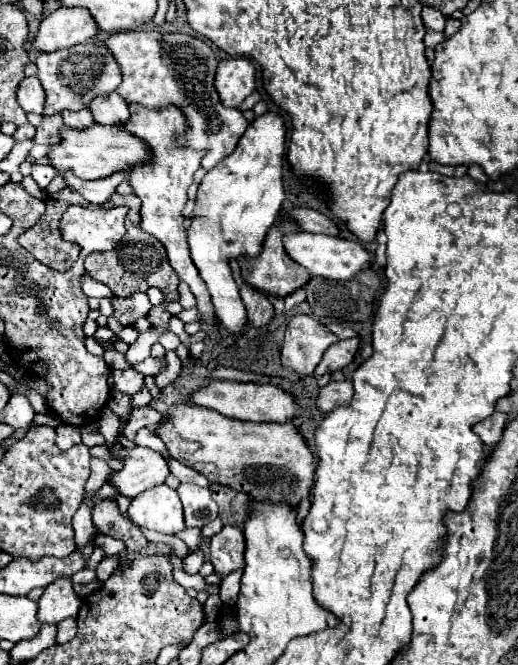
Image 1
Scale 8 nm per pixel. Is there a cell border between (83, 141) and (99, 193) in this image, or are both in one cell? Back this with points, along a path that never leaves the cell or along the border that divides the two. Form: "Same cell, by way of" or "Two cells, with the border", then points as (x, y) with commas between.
Two cells, with the border (57, 172), (72, 170), (73, 174), (85, 180), (104, 179), (104, 177), (109, 177), (117, 172), (129, 172)

